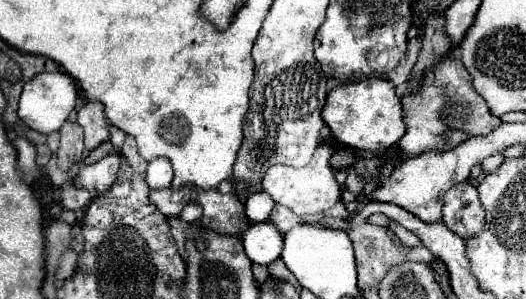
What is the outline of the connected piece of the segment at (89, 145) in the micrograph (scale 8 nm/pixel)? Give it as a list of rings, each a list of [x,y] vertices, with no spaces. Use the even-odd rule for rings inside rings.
[[[86,101],[78,111],[78,123],[84,129],[84,145],[88,151],[110,141],[110,123],[104,117],[104,105]]]

